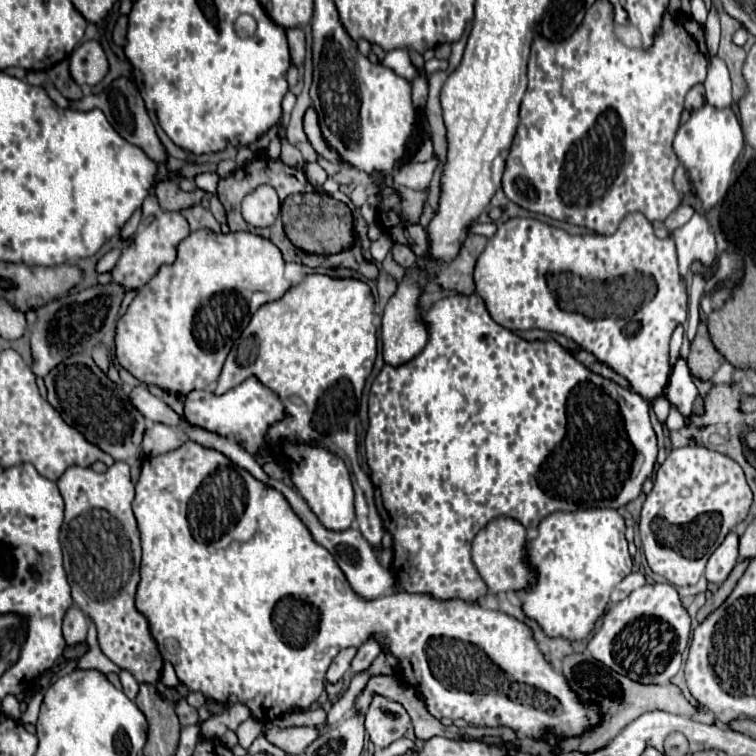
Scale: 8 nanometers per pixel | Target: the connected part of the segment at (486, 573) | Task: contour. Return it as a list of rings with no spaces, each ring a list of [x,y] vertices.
[[[510,517],[492,519],[472,541],[472,561],[488,585],[490,593],[498,591],[518,591],[534,583],[534,571],[524,563],[524,545],[526,545],[526,529],[522,523]]]

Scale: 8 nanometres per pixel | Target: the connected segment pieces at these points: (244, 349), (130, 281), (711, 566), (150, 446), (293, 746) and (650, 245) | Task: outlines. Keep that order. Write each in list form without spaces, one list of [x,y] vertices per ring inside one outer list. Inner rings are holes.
[[[306,275],[296,287],[292,285],[282,299],[264,303],[248,327],[244,329],[238,345],[232,347],[224,369],[218,379],[216,395],[226,393],[228,389],[240,385],[246,377],[256,375],[266,387],[276,391],[286,405],[286,417],[270,427],[268,441],[274,443],[278,439],[304,441],[324,447],[338,457],[344,459],[348,467],[354,467],[354,507],[358,529],[364,539],[372,547],[380,547],[382,539],[382,521],[374,507],[374,489],[368,475],[360,469],[356,459],[356,421],[358,421],[358,405],[362,399],[362,389],[366,377],[370,375],[376,359],[376,325],[374,325],[374,295],[370,287],[360,279],[338,279],[330,275]]]
[[[166,211],[162,215],[156,215],[156,219],[150,225],[146,225],[144,229],[140,229],[134,235],[134,241],[122,251],[118,263],[112,269],[112,281],[124,285],[126,289],[144,287],[156,275],[160,265],[174,263],[176,247],[186,235],[190,235],[190,227],[188,227],[188,221],[182,217],[182,213]]]
[[[734,531],[728,533],[724,543],[712,553],[708,565],[706,565],[706,579],[712,583],[724,583],[730,575],[732,567],[738,561],[738,535]]]
[[[154,423],[142,439],[142,449],[146,455],[162,455],[162,453],[168,453],[180,445],[182,443],[176,437],[176,431],[166,427],[164,423]]]
[[[266,723],[264,737],[288,755],[298,755],[318,737],[318,731],[314,727],[276,727],[274,723]]]
[[[630,213],[622,219],[618,231],[610,237],[604,235],[570,235],[564,229],[550,227],[538,219],[508,219],[498,227],[498,233],[488,239],[486,249],[478,257],[476,269],[474,269],[474,283],[476,293],[484,299],[488,313],[492,319],[514,331],[526,331],[526,329],[544,329],[552,333],[560,333],[568,339],[572,339],[578,347],[590,351],[598,361],[614,369],[618,375],[626,377],[632,391],[636,391],[644,399],[654,399],[658,391],[664,389],[670,373],[670,355],[668,355],[668,343],[670,335],[676,329],[678,323],[684,323],[688,315],[688,290],[686,281],[678,273],[678,261],[676,261],[676,245],[668,239],[658,239],[654,235],[652,223],[642,213]],[[570,271],[572,275],[582,275],[582,279],[618,279],[618,275],[634,275],[634,271],[646,271],[646,275],[654,275],[654,283],[658,283],[658,295],[654,295],[654,301],[646,303],[642,311],[634,313],[634,323],[626,319],[586,319],[584,315],[562,311],[558,307],[558,299],[554,299],[554,291],[548,287],[548,275]]]

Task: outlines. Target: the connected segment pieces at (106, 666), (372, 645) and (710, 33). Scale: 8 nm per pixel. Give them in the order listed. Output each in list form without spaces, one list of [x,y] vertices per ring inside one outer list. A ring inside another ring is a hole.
[[[90,625],[90,629],[88,629],[88,653],[78,661],[78,667],[80,669],[98,669],[98,671],[102,671],[102,673],[110,673],[110,671],[114,671],[114,673],[120,673],[122,669],[118,669],[102,651],[100,651],[100,647],[98,647],[98,641],[96,641],[96,629],[94,629],[94,625]]]
[[[368,639],[368,641],[358,649],[356,657],[352,659],[352,665],[350,665],[352,675],[362,673],[362,671],[368,671],[368,667],[370,667],[372,661],[380,655],[380,651],[382,651],[382,649],[380,649],[378,641],[376,641],[376,639]]]
[[[712,7],[708,11],[708,19],[704,23],[704,31],[706,31],[706,45],[708,45],[708,53],[716,55],[718,51],[718,41],[720,41],[720,21],[718,21],[718,13]]]

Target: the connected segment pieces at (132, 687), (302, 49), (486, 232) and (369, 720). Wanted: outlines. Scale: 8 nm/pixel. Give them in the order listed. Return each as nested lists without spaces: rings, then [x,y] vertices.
[[[122,671],[120,673],[120,681],[122,681],[122,689],[130,699],[136,699],[139,691],[139,683],[132,677],[130,671]]]
[[[288,29],[288,45],[290,45],[290,57],[292,63],[298,67],[304,63],[304,55],[306,55],[306,41],[304,41],[304,31],[302,29]]]
[[[475,223],[470,228],[470,233],[477,233],[479,235],[485,236],[487,238],[492,237],[497,231],[497,226],[495,223]]]
[[[374,695],[366,711],[366,733],[374,747],[388,747],[392,741],[400,739],[410,723],[406,709],[384,695]]]

